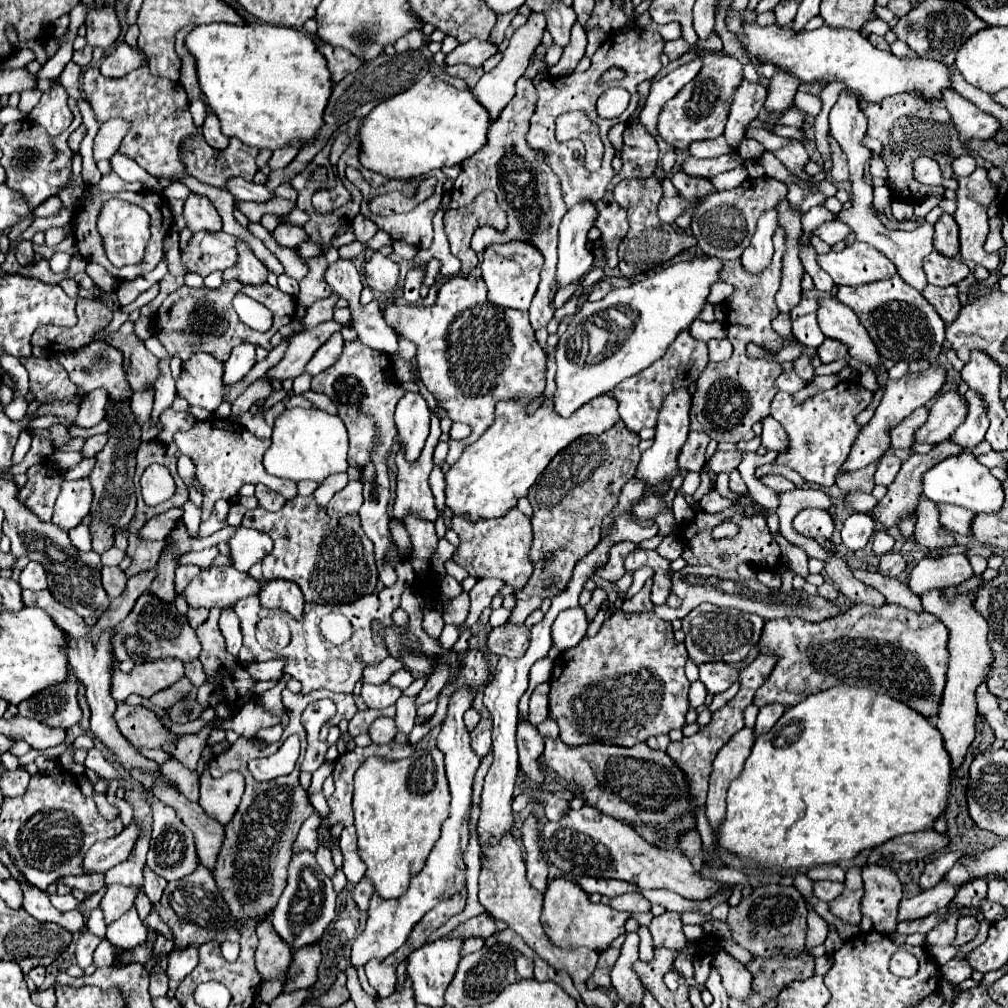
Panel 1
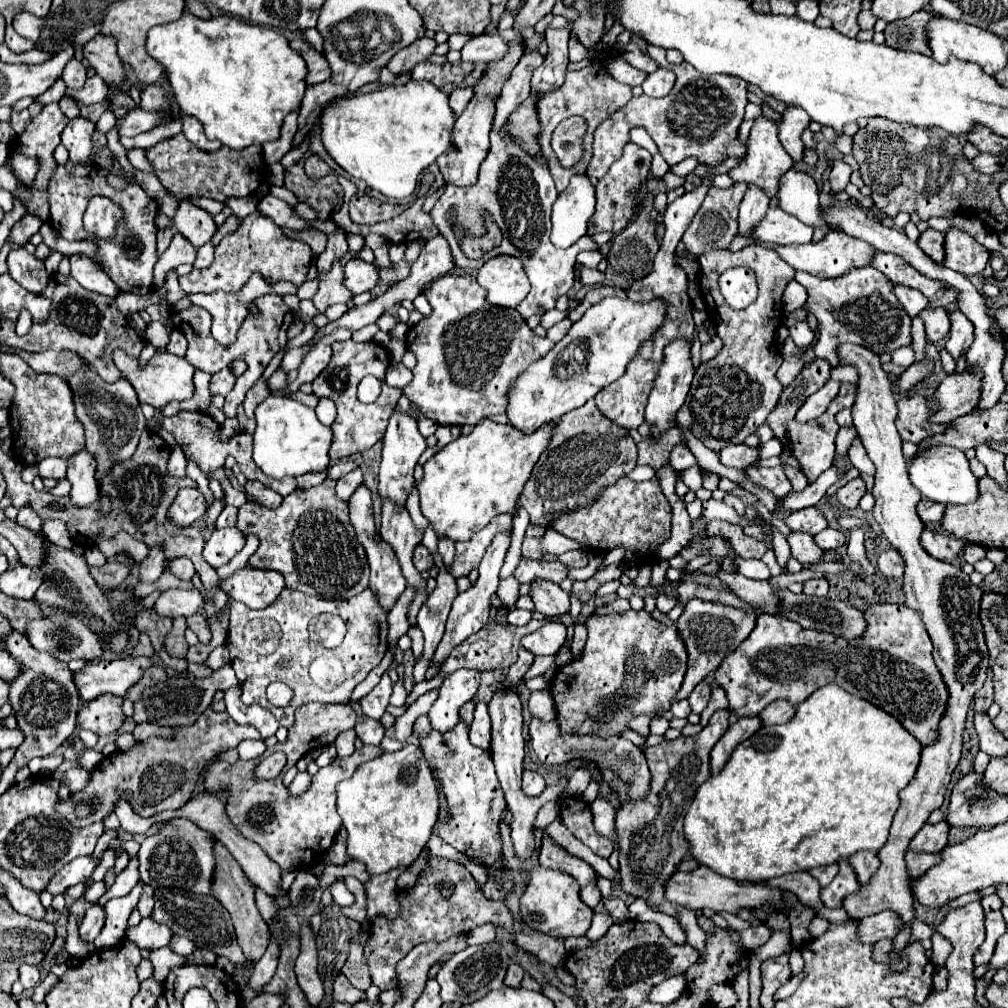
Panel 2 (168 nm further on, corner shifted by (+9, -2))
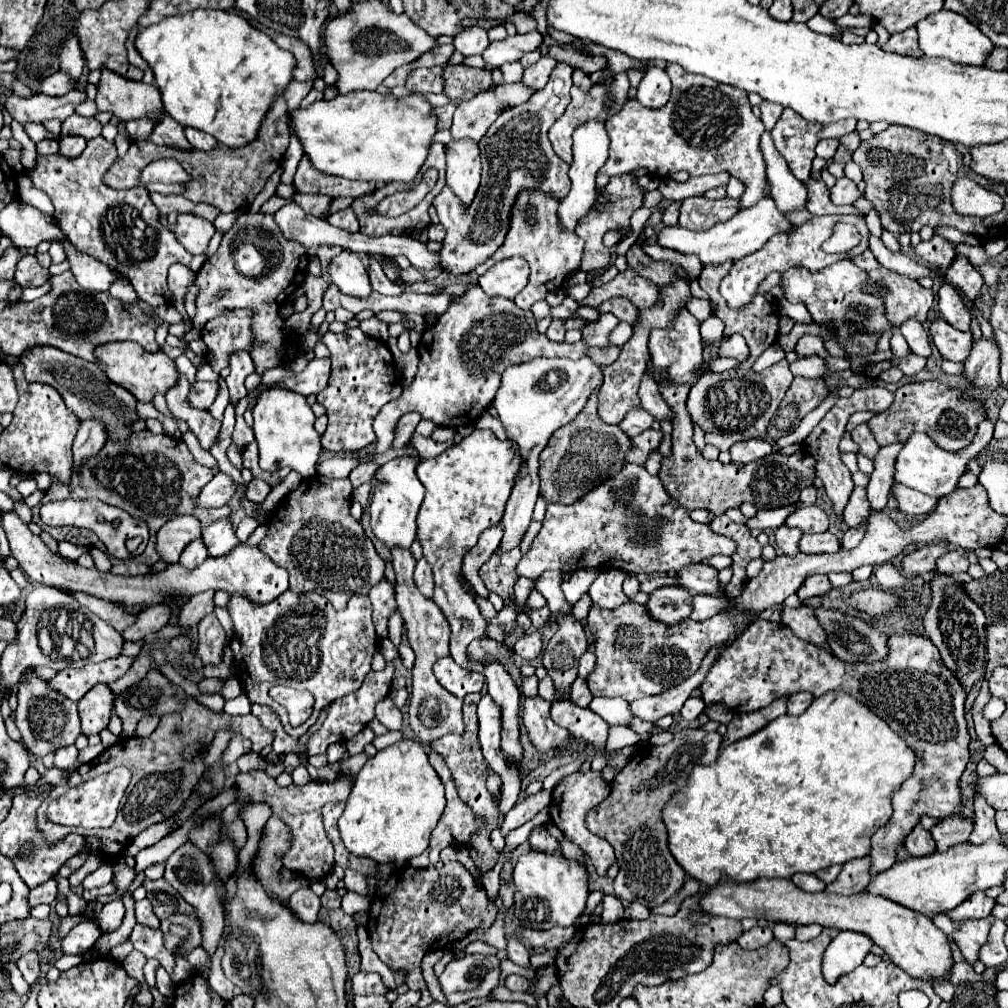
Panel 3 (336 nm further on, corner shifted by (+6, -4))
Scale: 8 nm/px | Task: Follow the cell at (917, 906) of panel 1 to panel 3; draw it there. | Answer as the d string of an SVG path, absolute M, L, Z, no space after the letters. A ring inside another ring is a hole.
M841 931L823 953L823 963L821 963L823 979L829 985L837 983L839 977L851 973L863 963L869 949L871 949L871 941L863 933Z

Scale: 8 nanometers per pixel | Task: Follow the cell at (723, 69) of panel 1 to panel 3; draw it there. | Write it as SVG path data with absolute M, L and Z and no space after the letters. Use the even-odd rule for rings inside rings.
M669 65L665 71L673 83L671 99L665 107L647 109L639 101L629 99L623 109L607 121L611 147L609 159L599 173L615 177L645 169L649 175L665 179L677 171L687 171L691 177L727 171L747 185L743 207L761 201L765 161L759 151L759 139L765 129L753 115L747 93L703 75L689 75L681 65Z

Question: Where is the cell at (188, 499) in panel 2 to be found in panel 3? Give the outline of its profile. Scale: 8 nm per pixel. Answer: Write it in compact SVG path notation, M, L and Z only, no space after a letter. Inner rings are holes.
M219 471L211 479L211 483L207 483L201 489L201 493L195 499L195 503L199 503L201 507L221 507L221 505L229 503L229 499L235 495L235 491L237 491L235 481L227 473Z

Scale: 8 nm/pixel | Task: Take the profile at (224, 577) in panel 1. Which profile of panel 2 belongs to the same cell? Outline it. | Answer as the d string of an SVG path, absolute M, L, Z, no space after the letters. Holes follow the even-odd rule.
M198 587L192 589L168 589L164 591L158 601L154 603L154 609L158 615L166 615L166 617L188 617L194 615L198 611L202 611L204 605L204 597L200 593Z

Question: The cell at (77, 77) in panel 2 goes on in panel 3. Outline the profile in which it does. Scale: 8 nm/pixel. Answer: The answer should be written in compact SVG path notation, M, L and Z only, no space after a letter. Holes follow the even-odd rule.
M75 35L67 37L67 41L61 45L61 53L59 53L59 67L63 73L71 75L73 79L79 79L85 67L85 57L83 51L79 47L79 41Z

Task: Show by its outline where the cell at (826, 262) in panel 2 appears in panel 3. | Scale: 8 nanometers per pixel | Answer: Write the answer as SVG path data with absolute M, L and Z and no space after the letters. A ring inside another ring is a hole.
M823 215L823 217L813 217L813 219L809 219L809 221L803 223L803 225L795 225L793 233L777 233L775 237L771 237L771 241L767 241L767 245L765 245L763 249L759 249L757 253L747 255L747 257L743 257L741 261L733 263L731 273L721 281L721 295L725 297L725 301L729 303L729 307L739 309L739 307L747 305L747 303L753 299L759 283L761 283L771 271L785 271L785 269L797 267L797 265L803 265L803 267L807 267L809 271L819 271L819 269L835 263L835 261L837 261L837 255L825 253L825 251L821 249L821 243L823 243L823 239L831 237L831 229L833 229L833 225L835 225L837 221L853 223L853 225L859 229L859 233L861 233L861 243L859 243L855 249L851 249L845 257L855 257L855 255L863 253L863 251L869 247L869 229L867 229L863 217L857 217L857 215L845 215L845 217Z

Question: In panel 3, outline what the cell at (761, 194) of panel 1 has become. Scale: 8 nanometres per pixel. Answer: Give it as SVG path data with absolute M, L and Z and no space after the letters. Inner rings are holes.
M689 197L681 203L679 225L705 231L715 223L729 221L739 211L739 201L725 197L725 199L707 199L707 197Z

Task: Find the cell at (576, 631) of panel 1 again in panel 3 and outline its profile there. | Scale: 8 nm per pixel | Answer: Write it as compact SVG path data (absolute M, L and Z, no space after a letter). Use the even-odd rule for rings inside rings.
M525 633L523 637L519 637L519 639L515 641L513 651L515 651L519 657L523 657L525 661L531 661L531 659L539 657L541 651L543 651L541 633Z

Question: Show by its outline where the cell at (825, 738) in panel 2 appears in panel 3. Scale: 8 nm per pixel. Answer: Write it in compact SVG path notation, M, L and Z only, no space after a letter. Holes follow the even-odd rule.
M831 691L821 697L817 697L811 707L801 713L801 715L781 715L769 725L765 725L761 731L753 733L753 737L739 739L731 743L729 747L723 747L717 761L711 765L695 765L691 777L687 779L687 785L667 801L663 807L663 823L667 825L669 833L669 849L675 861L683 867L683 871L707 885L715 887L721 883L723 875L735 883L749 883L761 877L783 877L789 879L795 873L815 873L819 869L831 867L831 865L843 865L855 857L865 857L871 851L871 835L887 823L887 819L893 813L891 807L891 793L899 789L899 785L913 773L915 765L915 755L913 751L905 745L905 741L887 727L883 719L879 719L875 713L871 713L863 703L855 701L851 695L841 693L841 691Z

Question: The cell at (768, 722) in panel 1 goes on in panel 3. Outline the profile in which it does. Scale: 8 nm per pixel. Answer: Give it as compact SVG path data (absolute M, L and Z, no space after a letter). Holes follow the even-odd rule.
M795 693L789 697L789 703L787 703L787 713L789 715L801 715L813 701L813 695L811 693Z

